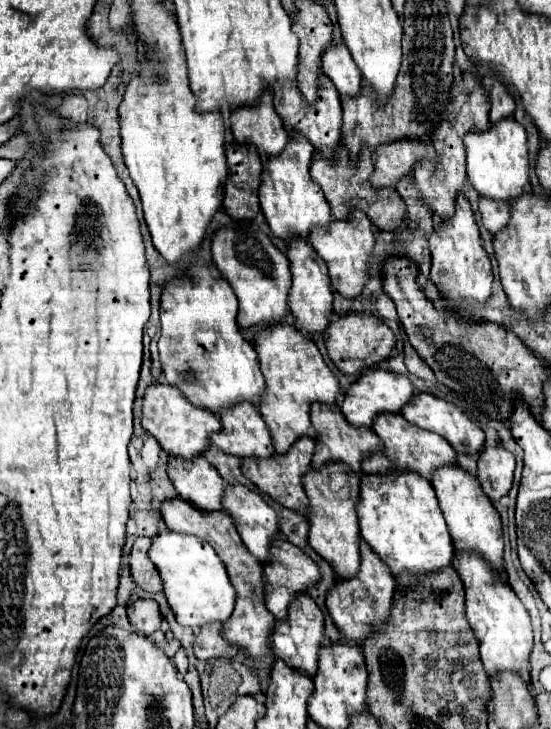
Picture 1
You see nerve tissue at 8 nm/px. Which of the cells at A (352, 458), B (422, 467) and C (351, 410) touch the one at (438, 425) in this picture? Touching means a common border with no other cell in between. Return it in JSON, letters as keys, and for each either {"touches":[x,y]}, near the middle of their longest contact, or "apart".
{"A":"apart","B":{"touches":[430,431]},"C":{"touches":[407,403]}}

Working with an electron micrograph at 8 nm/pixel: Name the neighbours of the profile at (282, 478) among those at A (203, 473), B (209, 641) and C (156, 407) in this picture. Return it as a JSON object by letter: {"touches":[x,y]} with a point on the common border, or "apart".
{"A":"apart","B":"apart","C":"apart"}

